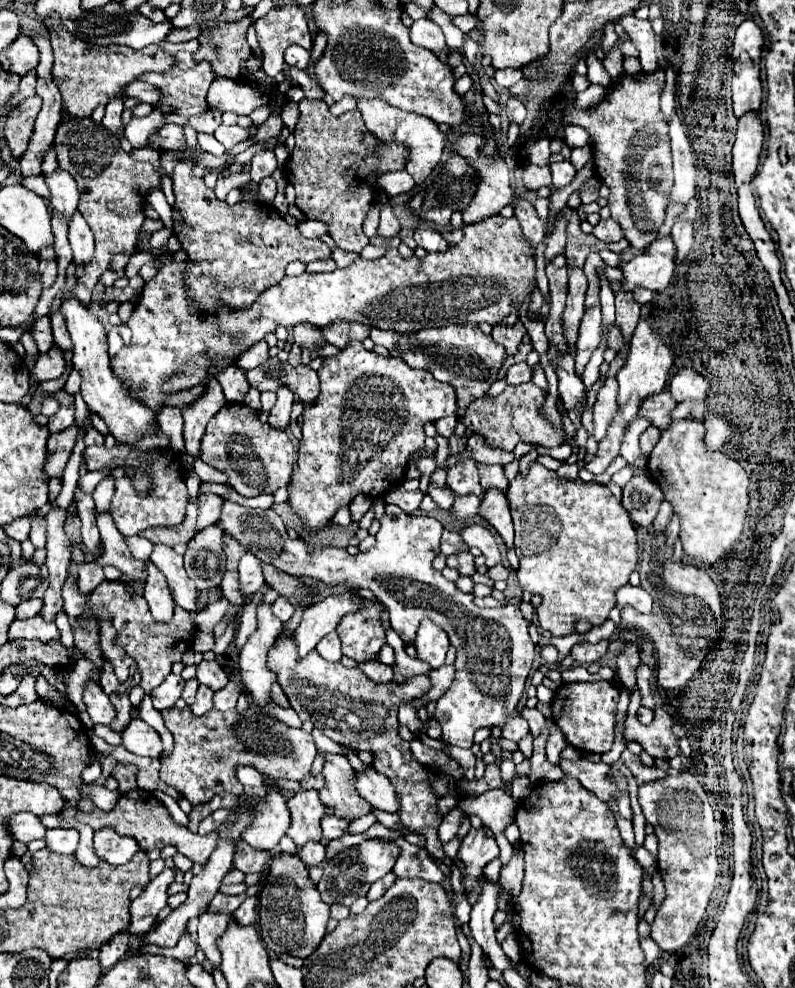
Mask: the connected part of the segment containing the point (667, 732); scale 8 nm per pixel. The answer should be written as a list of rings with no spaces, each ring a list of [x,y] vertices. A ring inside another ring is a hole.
[[[634,687],[630,693],[630,707],[628,707],[628,719],[626,719],[626,739],[638,741],[642,749],[650,754],[654,759],[666,759],[668,749],[676,747],[678,755],[678,745],[676,737],[672,733],[672,717],[668,713],[656,713],[654,721],[650,725],[642,725],[636,719],[636,711],[640,707],[640,691]]]

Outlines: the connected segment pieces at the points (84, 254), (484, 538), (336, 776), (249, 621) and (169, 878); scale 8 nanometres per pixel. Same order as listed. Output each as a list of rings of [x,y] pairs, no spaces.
[[[78,211],[68,221],[68,241],[74,251],[76,267],[86,265],[86,261],[90,261],[90,257],[94,255],[94,237],[92,237],[88,223]]]
[[[470,525],[460,535],[470,547],[476,547],[482,551],[482,555],[486,557],[486,563],[484,563],[486,567],[494,567],[500,563],[500,549],[498,549],[498,543],[492,531],[480,525]]]
[[[326,753],[324,757],[324,787],[320,789],[322,801],[330,805],[338,817],[348,817],[350,821],[358,819],[360,815],[368,815],[370,803],[358,797],[354,781],[350,781],[350,777],[354,777],[354,769],[350,767],[348,759],[344,755],[332,753]]]
[[[264,585],[252,599],[250,599],[250,603],[248,605],[244,605],[242,607],[242,611],[240,611],[240,615],[238,615],[238,619],[240,619],[240,623],[238,623],[238,631],[236,631],[236,649],[240,651],[240,647],[246,643],[246,637],[250,635],[250,631],[254,631],[256,629],[256,607],[258,607],[258,601],[260,601],[260,597],[262,597],[262,593],[268,589],[268,585]]]
[[[164,869],[156,879],[146,885],[142,895],[131,901],[129,934],[142,937],[154,927],[156,915],[167,905],[168,885],[174,881],[176,869]]]

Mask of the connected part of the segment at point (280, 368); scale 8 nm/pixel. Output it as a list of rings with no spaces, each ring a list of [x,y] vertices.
[[[270,357],[266,363],[258,365],[256,369],[246,371],[246,377],[250,385],[258,387],[260,391],[278,391],[280,387],[286,385],[294,393],[298,373],[290,363],[280,363],[278,357]]]

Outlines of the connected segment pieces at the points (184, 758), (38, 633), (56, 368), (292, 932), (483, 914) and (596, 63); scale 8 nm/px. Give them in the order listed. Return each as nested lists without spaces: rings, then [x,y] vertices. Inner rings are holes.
[[[248,707],[242,715],[236,709],[230,711],[216,711],[202,717],[194,717],[190,709],[164,709],[162,711],[166,729],[174,735],[174,749],[166,757],[162,757],[160,779],[180,791],[192,805],[206,803],[218,793],[232,793],[240,795],[242,785],[238,785],[234,777],[234,765],[254,765],[262,775],[270,779],[290,779],[302,781],[312,767],[316,757],[316,745],[312,735],[302,729],[292,729],[282,721],[258,713],[258,709]]]
[[[32,617],[26,621],[12,621],[10,629],[8,629],[8,639],[40,639],[40,641],[50,641],[50,639],[58,639],[60,633],[56,629],[56,625],[46,623],[42,617]]]
[[[50,349],[48,353],[42,353],[32,369],[32,377],[36,381],[50,381],[50,379],[58,379],[64,373],[66,365],[64,365],[64,357],[60,349]]]
[[[278,853],[272,857],[268,873],[262,877],[262,889],[258,893],[258,917],[260,937],[264,945],[276,955],[294,955],[306,959],[322,937],[326,935],[328,905],[320,899],[316,885],[310,881],[308,867],[298,855]]]
[[[484,877],[484,885],[482,885],[478,901],[472,905],[472,917],[468,925],[470,925],[474,941],[490,957],[492,965],[498,971],[504,971],[506,967],[510,967],[510,961],[496,941],[496,927],[492,923],[492,917],[498,909],[498,897],[500,897],[498,885],[494,885],[490,879]]]
[[[594,53],[586,55],[586,65],[588,65],[588,79],[590,79],[590,83],[598,83],[598,85],[604,85],[604,87],[608,87],[612,83],[608,71],[604,69],[602,61]]]

